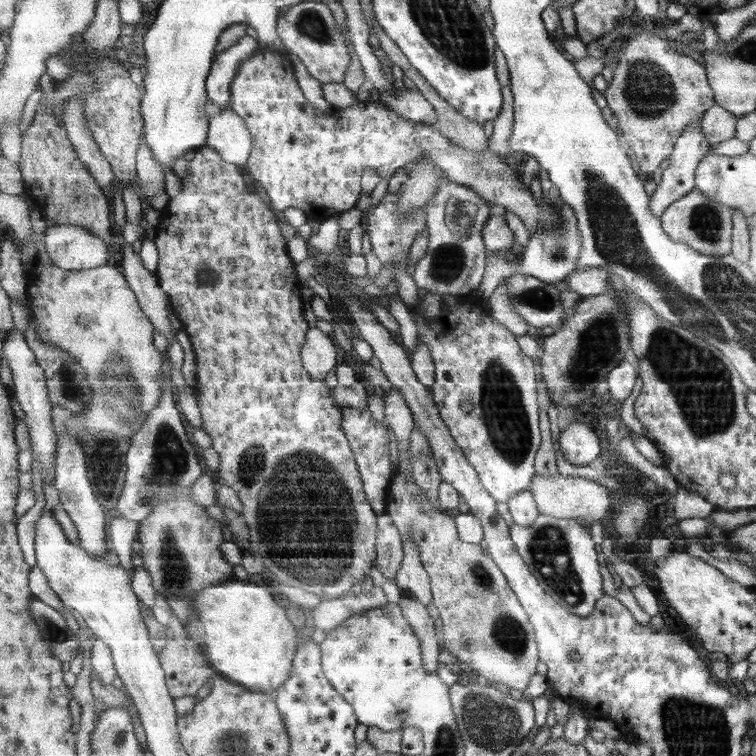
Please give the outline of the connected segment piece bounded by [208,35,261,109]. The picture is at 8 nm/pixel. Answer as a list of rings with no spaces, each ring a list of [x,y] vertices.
[[[245,35],[241,40],[224,50],[217,52],[208,78],[209,98],[220,109],[230,106],[232,84],[240,66],[260,48],[258,39]]]

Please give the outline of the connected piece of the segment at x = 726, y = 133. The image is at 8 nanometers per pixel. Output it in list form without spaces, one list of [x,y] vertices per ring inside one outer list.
[[[711,105],[702,114],[698,125],[708,142],[708,146],[715,146],[717,142],[723,142],[734,137],[736,116],[719,105]]]

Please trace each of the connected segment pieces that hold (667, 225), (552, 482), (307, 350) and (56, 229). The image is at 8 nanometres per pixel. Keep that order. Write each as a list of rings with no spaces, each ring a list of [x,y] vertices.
[[[693,187],[681,199],[669,204],[659,217],[663,233],[673,242],[689,246],[699,254],[709,256],[723,256],[730,254],[731,211],[719,202],[711,202],[705,199],[697,187]]]
[[[559,473],[551,477],[537,474],[532,478],[528,489],[531,491],[538,512],[545,516],[552,516],[556,519],[575,519],[587,516],[591,520],[605,523],[612,512],[609,490],[587,478],[564,477]]]
[[[310,327],[308,330],[308,338],[301,353],[305,370],[320,381],[324,381],[329,372],[335,371],[344,359],[338,346],[333,344],[333,337],[317,327]]]
[[[52,224],[45,244],[51,260],[63,270],[89,270],[109,264],[109,247],[83,226]]]

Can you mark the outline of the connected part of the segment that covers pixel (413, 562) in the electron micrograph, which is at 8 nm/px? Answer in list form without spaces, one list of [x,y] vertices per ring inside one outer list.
[[[405,541],[404,555],[402,568],[397,573],[395,581],[406,595],[428,605],[434,600],[434,596],[430,574],[421,560],[418,544],[415,541]]]

